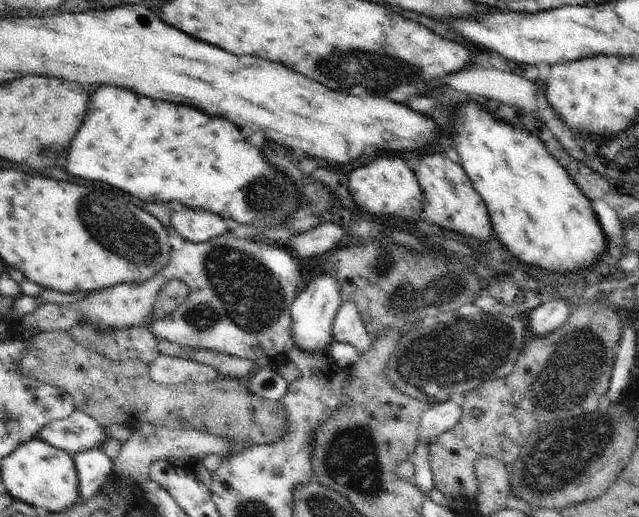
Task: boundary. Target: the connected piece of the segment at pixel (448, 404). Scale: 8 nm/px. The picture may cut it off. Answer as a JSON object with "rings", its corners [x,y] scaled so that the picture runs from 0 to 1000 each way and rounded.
{"rings":[[[709,774],[690,778],[659,805],[654,839],[662,853],[673,855],[695,834],[712,828],[721,801],[723,787]]]}

